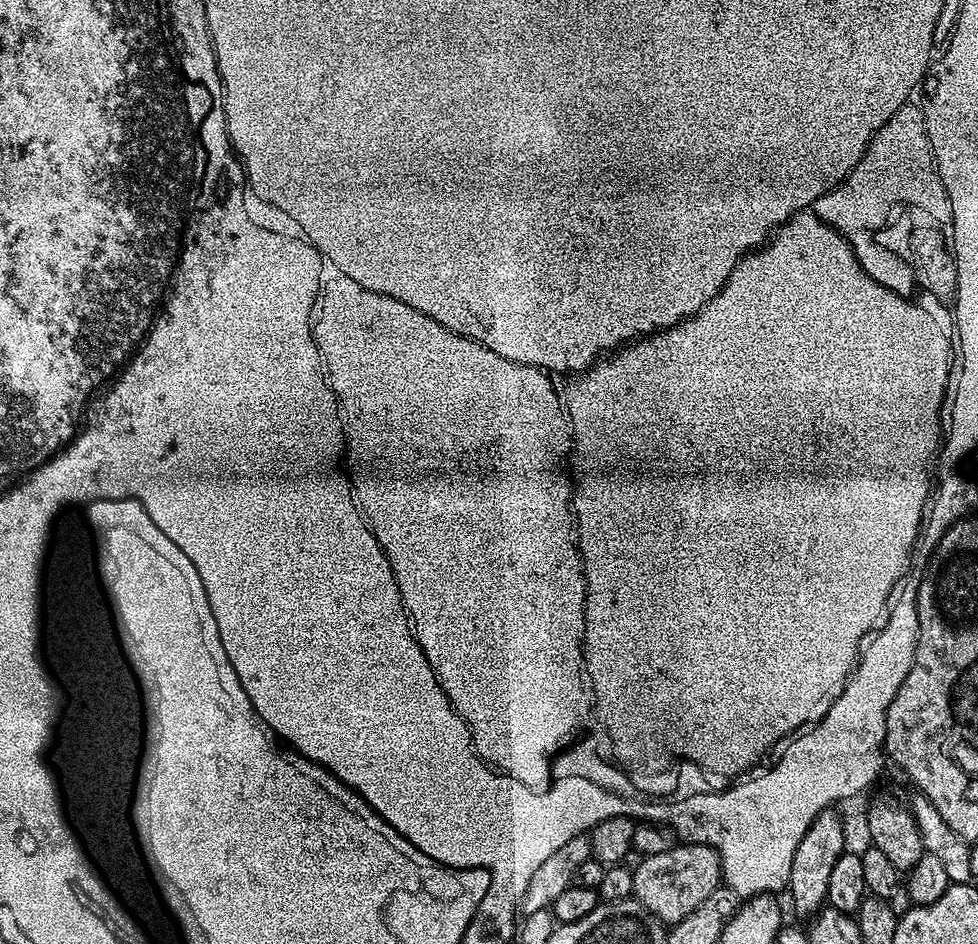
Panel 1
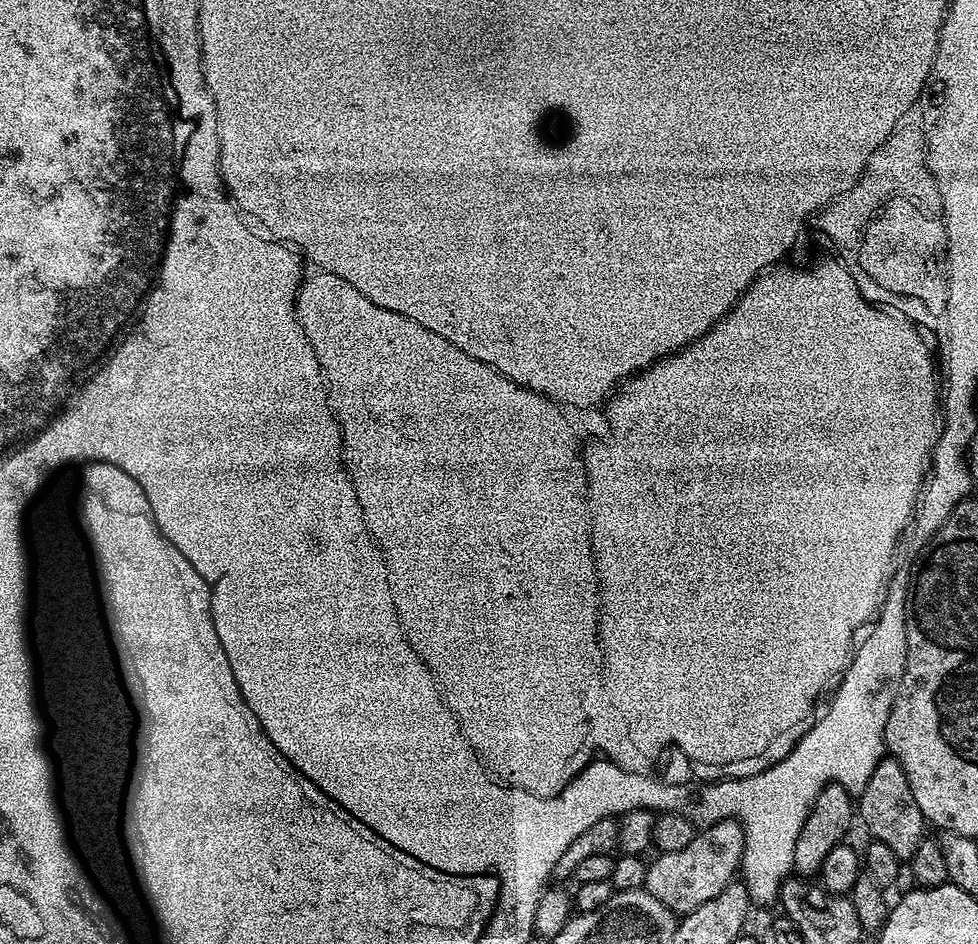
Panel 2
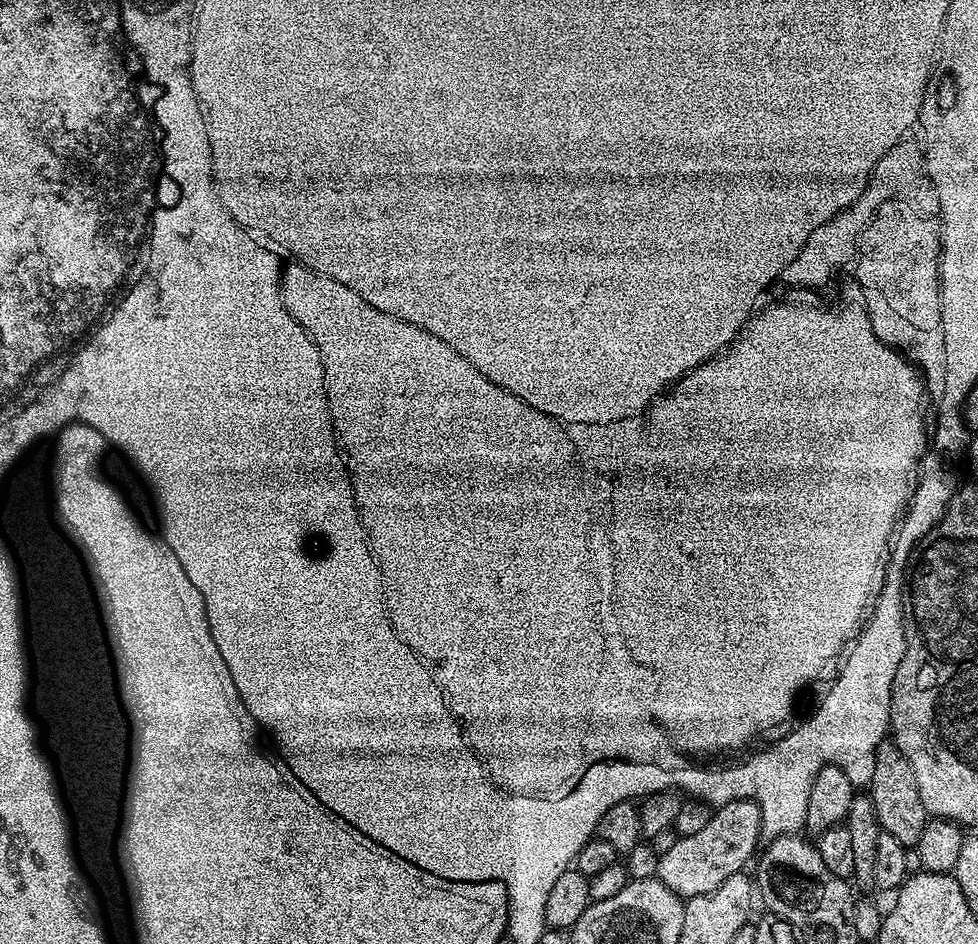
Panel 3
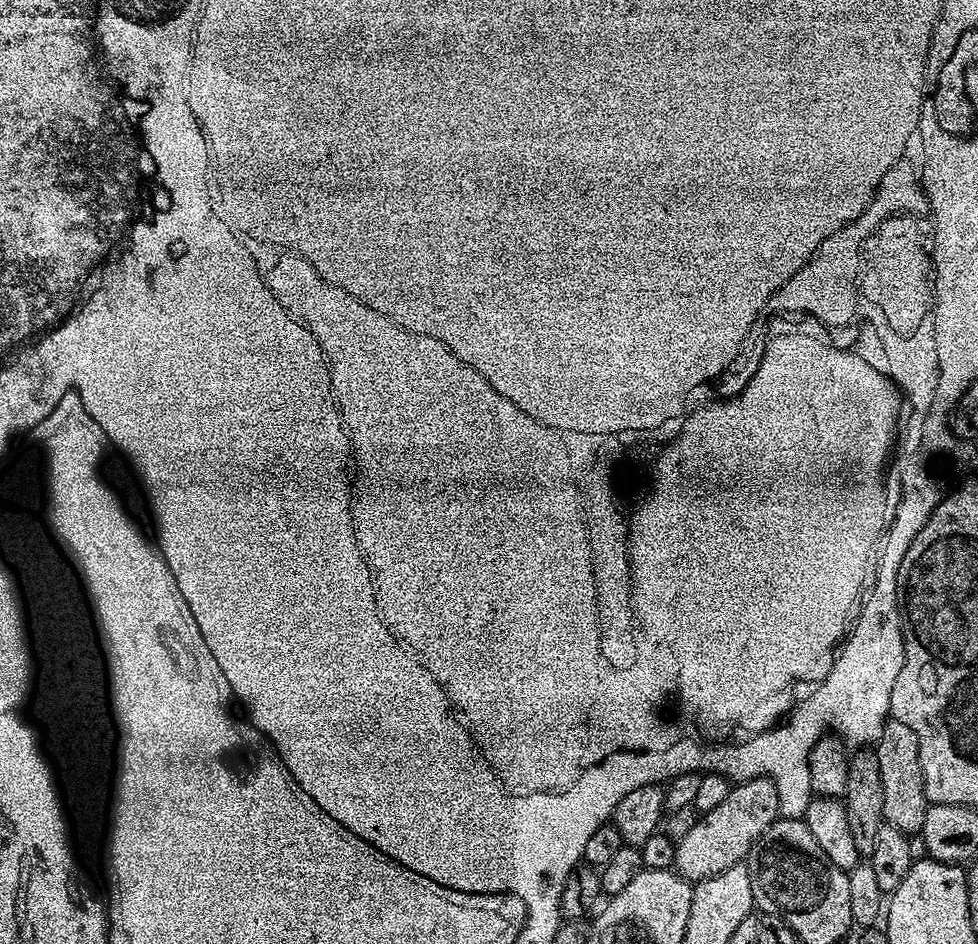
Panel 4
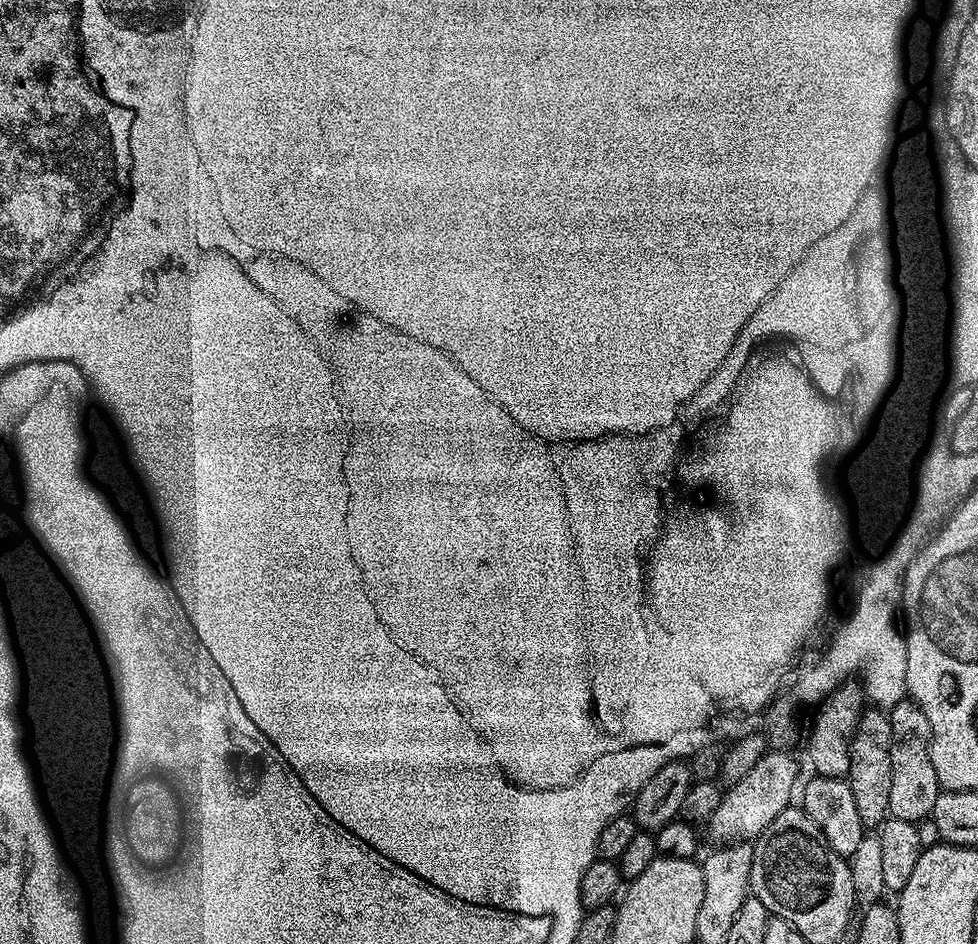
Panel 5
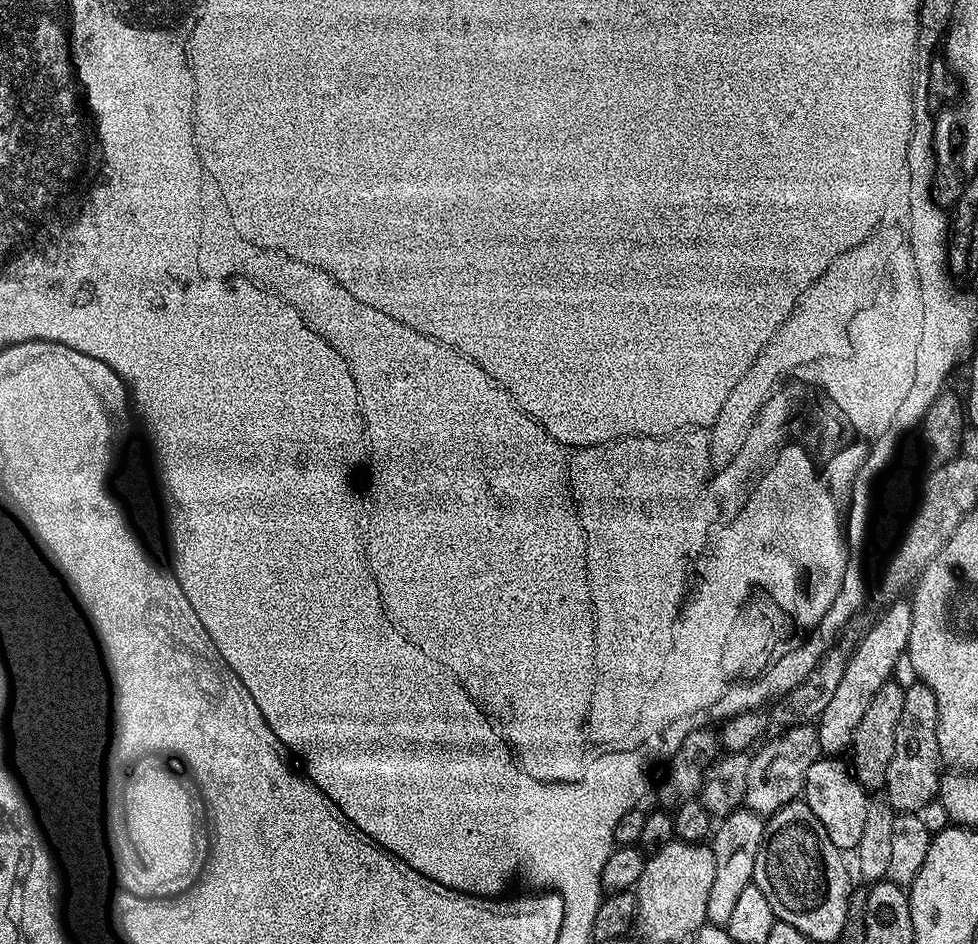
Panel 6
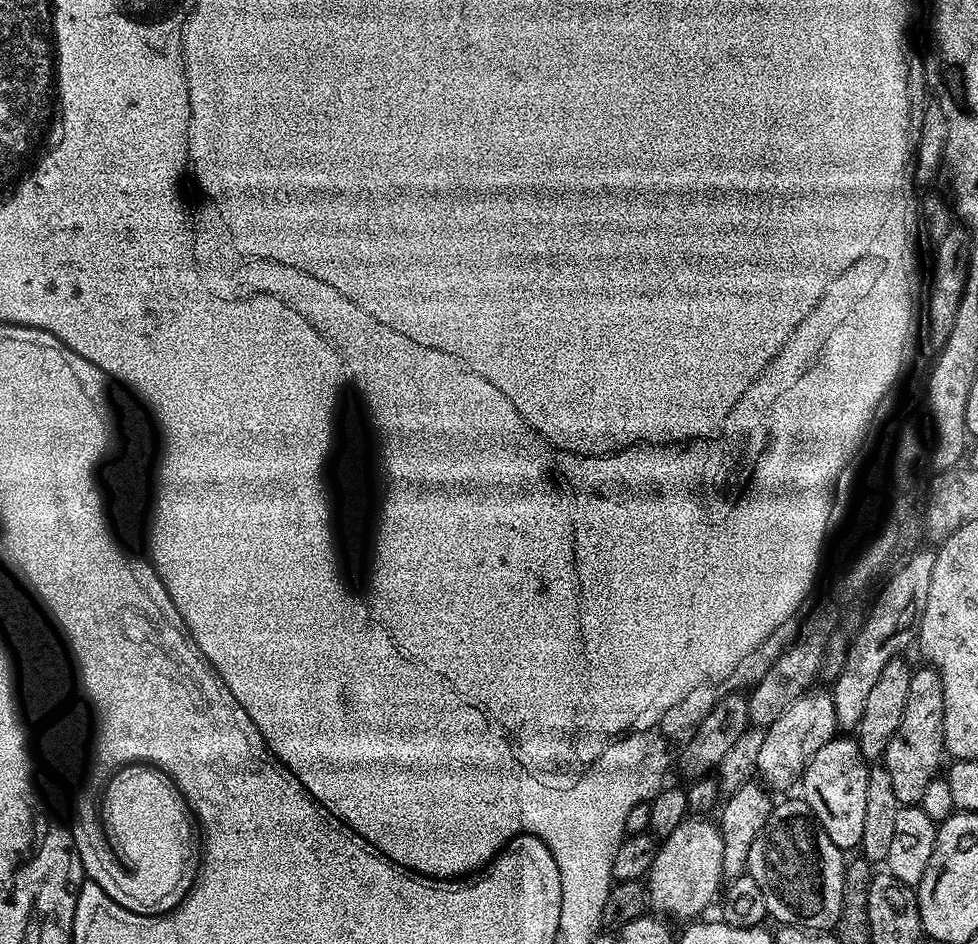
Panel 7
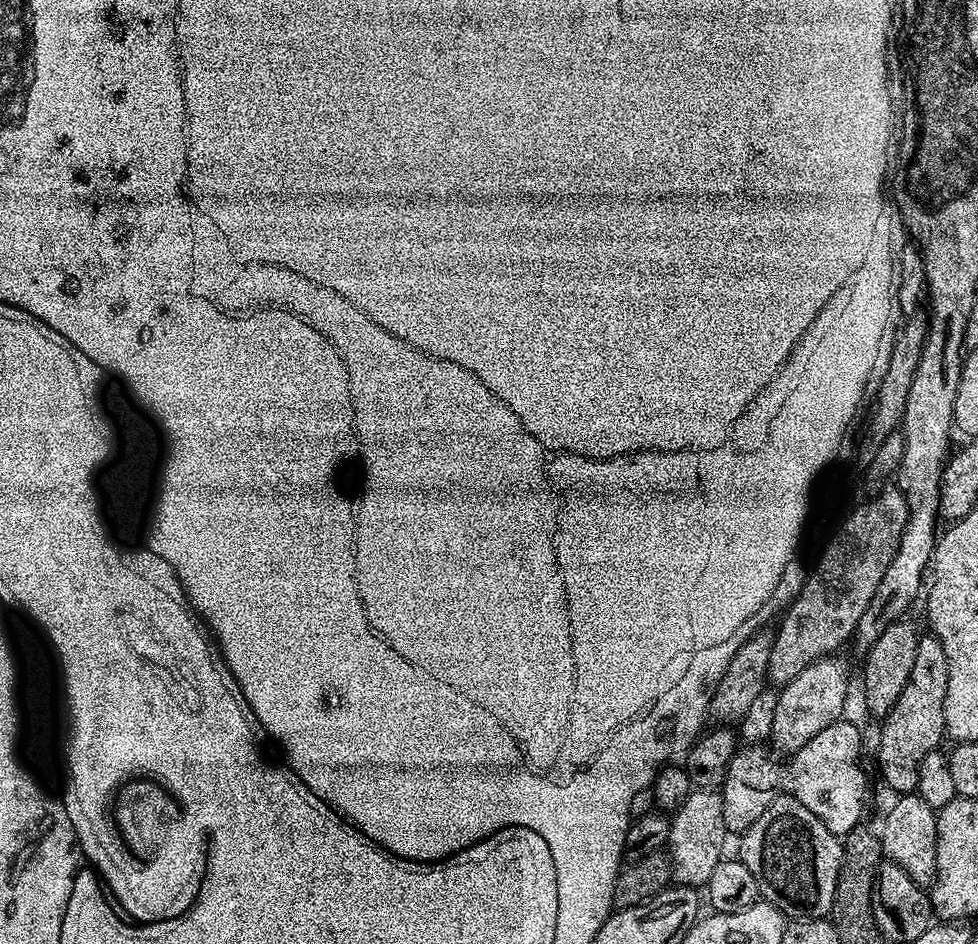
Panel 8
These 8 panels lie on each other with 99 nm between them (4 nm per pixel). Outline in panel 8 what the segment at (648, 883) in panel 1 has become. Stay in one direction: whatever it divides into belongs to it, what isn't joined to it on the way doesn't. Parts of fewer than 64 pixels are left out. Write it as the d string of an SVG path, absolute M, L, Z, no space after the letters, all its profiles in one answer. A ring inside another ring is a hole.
M833 654L815 660L813 664L806 666L806 670L802 670L802 674L798 674L798 678L779 689L770 740L778 747L785 748L785 753L791 754L806 746L806 742L810 742L814 734L821 733L826 730L826 726L841 719L850 682L848 668L840 658L839 655Z

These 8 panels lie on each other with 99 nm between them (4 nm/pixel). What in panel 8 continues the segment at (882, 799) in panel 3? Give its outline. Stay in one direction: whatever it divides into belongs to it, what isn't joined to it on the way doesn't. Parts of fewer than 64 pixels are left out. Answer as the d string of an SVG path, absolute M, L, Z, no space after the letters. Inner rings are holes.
M931 634L921 635L916 642L914 654L914 670L910 670L910 682L906 682L906 690L902 690L902 698L894 702L894 706L883 717L881 723L882 744L875 758L880 764L880 772L884 780L896 791L896 794L912 794L916 791L919 764L926 754L937 751L941 747L940 739L945 739L944 703L946 702L946 686L950 682L950 662L946 662L946 650L942 650L942 642Z

